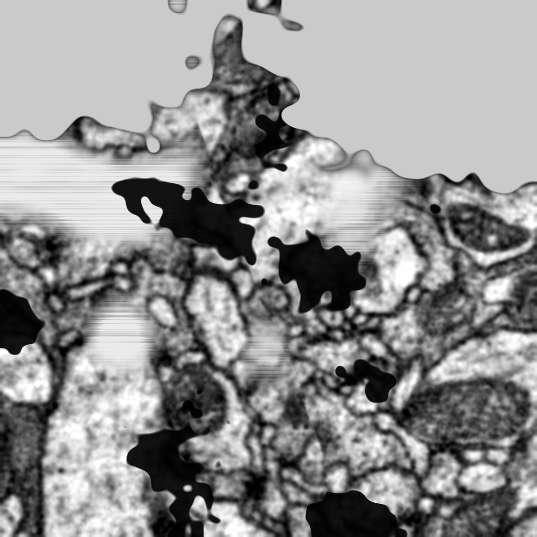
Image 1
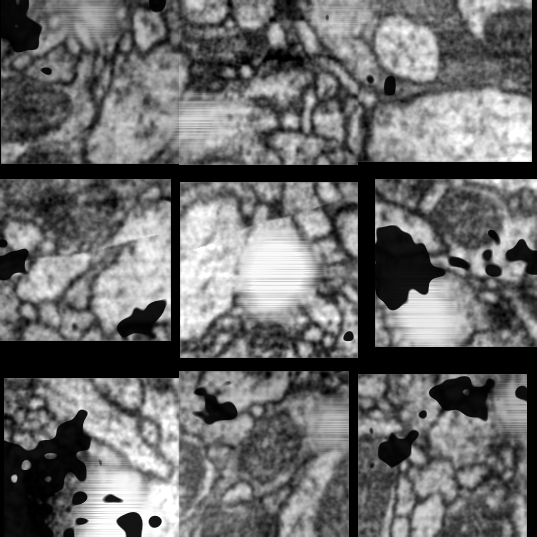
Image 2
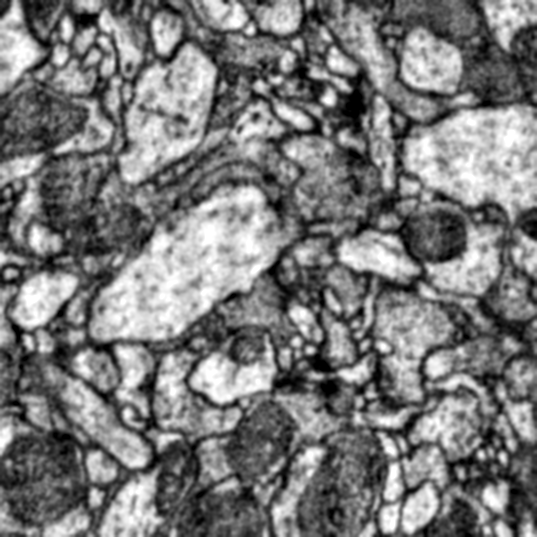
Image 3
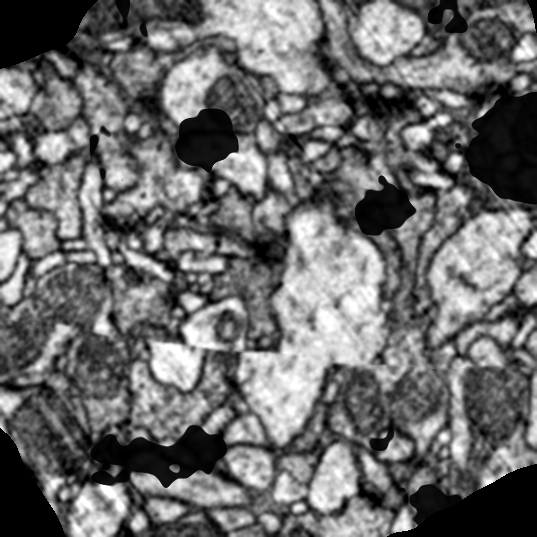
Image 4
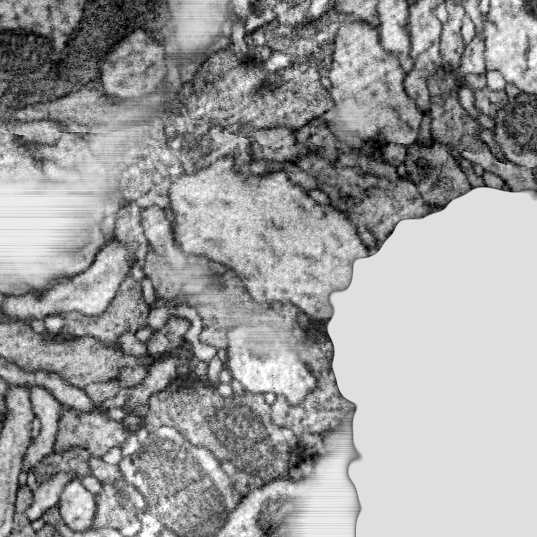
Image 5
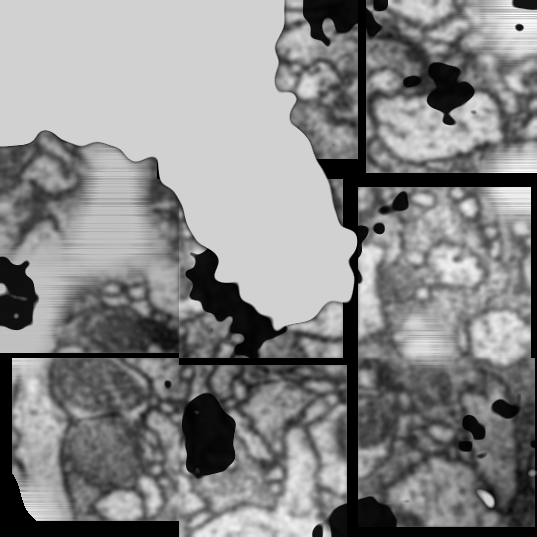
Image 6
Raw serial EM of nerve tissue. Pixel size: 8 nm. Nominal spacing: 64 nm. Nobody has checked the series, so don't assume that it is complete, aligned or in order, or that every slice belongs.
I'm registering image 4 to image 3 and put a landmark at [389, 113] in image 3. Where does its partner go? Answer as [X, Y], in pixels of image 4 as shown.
[361, 88]

